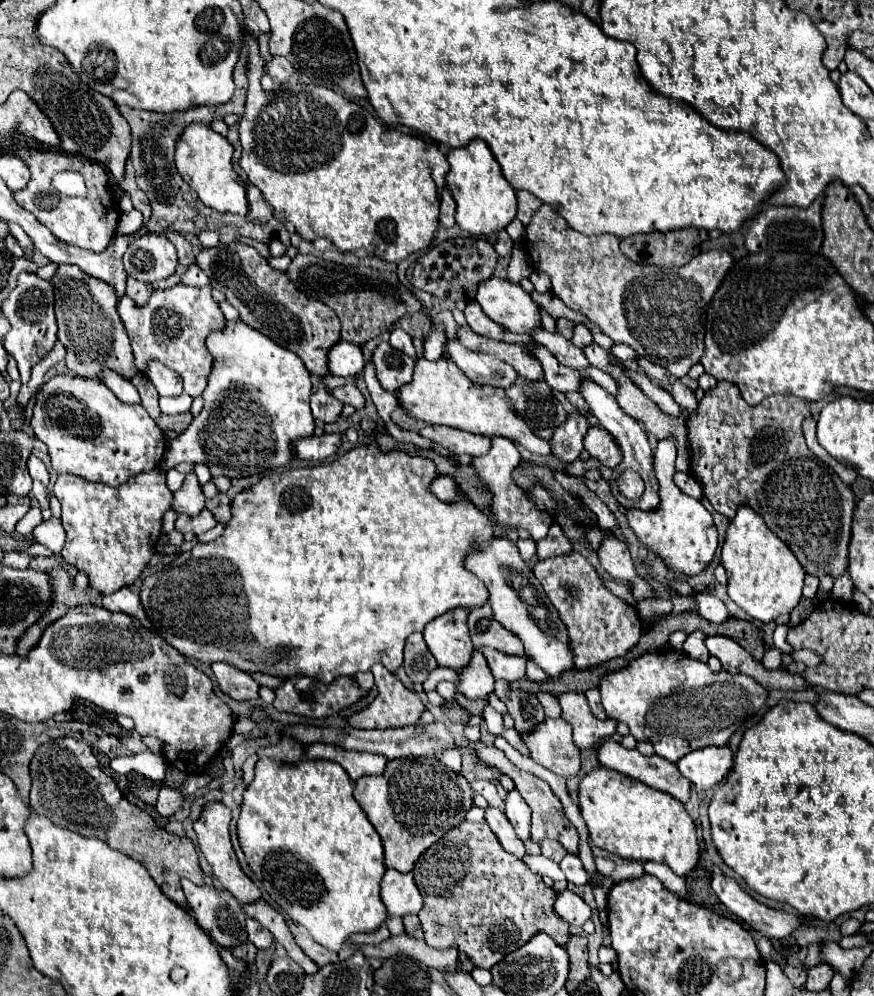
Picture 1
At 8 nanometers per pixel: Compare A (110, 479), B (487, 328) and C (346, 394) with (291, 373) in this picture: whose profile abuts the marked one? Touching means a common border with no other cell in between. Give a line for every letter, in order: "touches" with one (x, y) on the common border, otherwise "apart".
A: touches (163, 454)
B: apart
C: apart

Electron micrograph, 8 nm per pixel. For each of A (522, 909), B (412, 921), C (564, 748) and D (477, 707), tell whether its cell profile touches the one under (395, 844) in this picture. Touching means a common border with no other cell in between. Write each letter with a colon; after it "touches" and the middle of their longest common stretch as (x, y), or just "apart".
A: touches (436, 842)
B: apart
C: apart
D: apart

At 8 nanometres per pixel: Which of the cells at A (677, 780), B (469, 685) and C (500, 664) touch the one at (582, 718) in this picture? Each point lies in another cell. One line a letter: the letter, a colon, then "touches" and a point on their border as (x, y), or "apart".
A: touches (602, 742)
B: apart
C: apart

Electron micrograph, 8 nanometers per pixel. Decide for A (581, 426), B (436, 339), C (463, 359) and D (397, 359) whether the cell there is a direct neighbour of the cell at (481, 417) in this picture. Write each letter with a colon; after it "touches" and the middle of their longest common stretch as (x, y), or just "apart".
A: touches (551, 448)
B: touches (432, 360)
C: touches (468, 377)
D: touches (412, 377)

